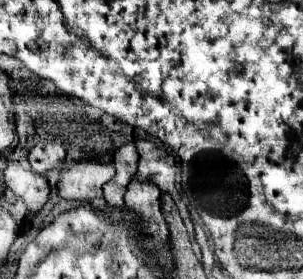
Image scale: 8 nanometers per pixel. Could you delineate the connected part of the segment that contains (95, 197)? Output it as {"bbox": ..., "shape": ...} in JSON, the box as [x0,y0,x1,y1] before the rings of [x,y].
{"bbox":[59,162,115,210],"shape":[[[77,162],[61,172],[59,196],[65,200],[79,200],[93,204],[95,210],[105,208],[103,184],[115,176],[113,164]]]}

